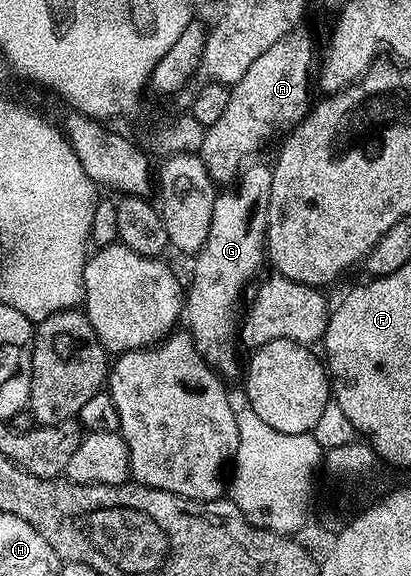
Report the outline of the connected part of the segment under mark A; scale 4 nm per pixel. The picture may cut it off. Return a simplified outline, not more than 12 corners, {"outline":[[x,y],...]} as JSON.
{"outline":[[314,41],[272,43],[228,107],[200,156],[230,183],[278,128],[312,108]]}

